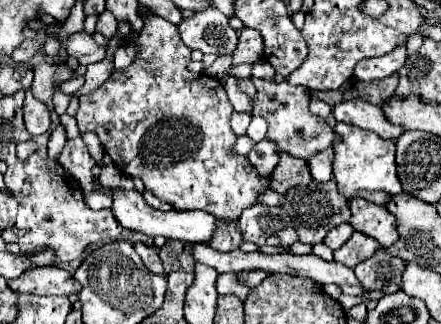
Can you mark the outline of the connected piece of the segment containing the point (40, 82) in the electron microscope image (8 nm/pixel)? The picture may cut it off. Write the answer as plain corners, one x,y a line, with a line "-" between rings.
40,62
34,66
34,82
32,82
32,94
36,100
44,102
52,116
52,126
56,128
60,124
60,116
54,112
52,96
56,88
60,88
66,80
70,80
74,70
68,64
54,64
54,62

